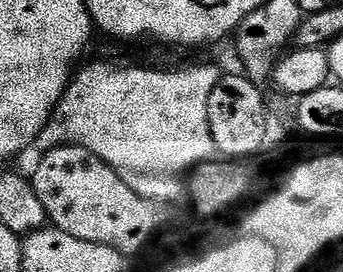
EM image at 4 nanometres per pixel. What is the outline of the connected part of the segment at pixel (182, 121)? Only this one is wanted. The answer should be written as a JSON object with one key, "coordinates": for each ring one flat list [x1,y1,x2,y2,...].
{"coordinates":[[88,63,71,78,48,125,44,125,38,135,37,150,45,153,57,147,83,147,88,149,88,153,100,157,100,161,108,163,122,178,124,185,131,187,136,194,155,201,176,198,184,191,184,176,187,172,197,168,199,163,207,162,213,156,210,154,215,154,214,138,208,121,208,97,212,97,212,89,216,89,216,85,222,80,223,72,214,67,149,71,146,67]]}

